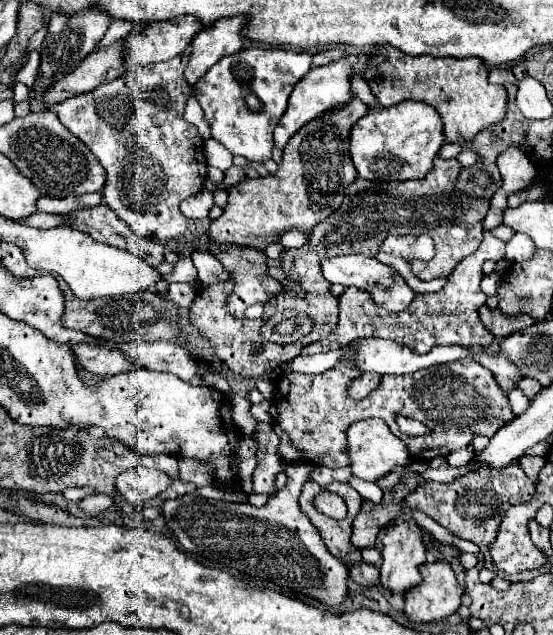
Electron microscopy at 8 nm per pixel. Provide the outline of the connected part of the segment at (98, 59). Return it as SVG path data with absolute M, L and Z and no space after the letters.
M119 39L111 47L93 51L89 57L85 57L85 61L75 71L71 71L63 79L55 81L55 85L43 93L43 105L51 107L69 97L89 93L89 91L97 89L99 85L121 77L125 73L121 45L123 43Z

